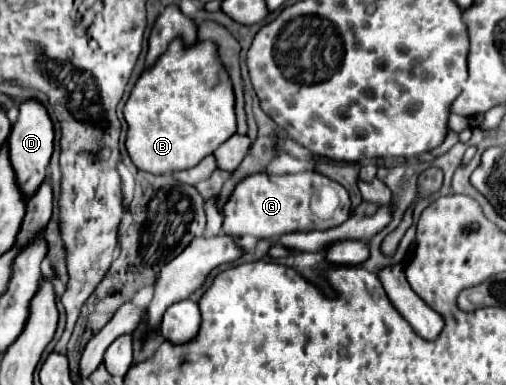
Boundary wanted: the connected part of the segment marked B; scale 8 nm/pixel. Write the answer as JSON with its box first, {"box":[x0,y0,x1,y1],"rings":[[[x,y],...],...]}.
{"box":[123,40,237,174],"rings":[[[173,40],[157,64],[141,74],[123,114],[129,124],[127,152],[139,170],[151,174],[197,166],[237,130],[233,84],[227,70],[217,62],[217,50],[209,42],[185,48],[181,40]]]}

